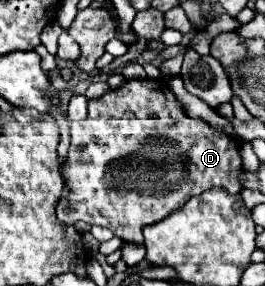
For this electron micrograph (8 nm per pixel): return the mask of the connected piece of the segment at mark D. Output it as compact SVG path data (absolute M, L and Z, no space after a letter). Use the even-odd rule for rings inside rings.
M165 79L127 81L101 99L89 101L87 119L71 129L71 147L61 171L69 193L57 203L57 219L63 225L85 221L107 227L125 243L143 243L143 227L165 219L187 199L213 185L229 193L241 191L239 143L209 123L187 117ZM145 143L177 147L177 159L181 159L181 183L177 187L163 191L163 179L157 171L125 167L125 163L141 163Z

